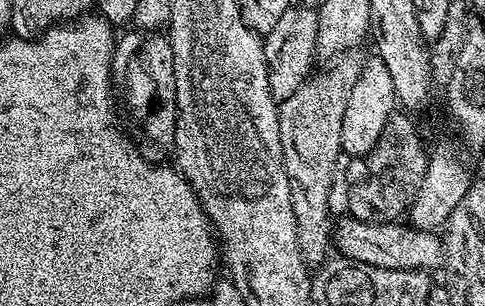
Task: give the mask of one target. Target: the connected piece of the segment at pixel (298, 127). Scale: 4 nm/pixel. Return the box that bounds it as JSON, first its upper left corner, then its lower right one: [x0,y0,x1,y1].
[278,51,362,266]

